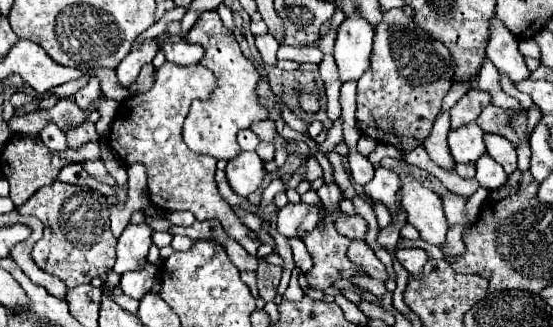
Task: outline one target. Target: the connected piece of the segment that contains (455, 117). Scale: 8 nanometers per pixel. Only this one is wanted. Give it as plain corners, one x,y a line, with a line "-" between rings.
473,87
469,89
469,93
465,97
461,97
453,109
449,109
451,115
451,129
459,129
467,123
475,123
475,119
479,117
479,113
491,103
489,93

